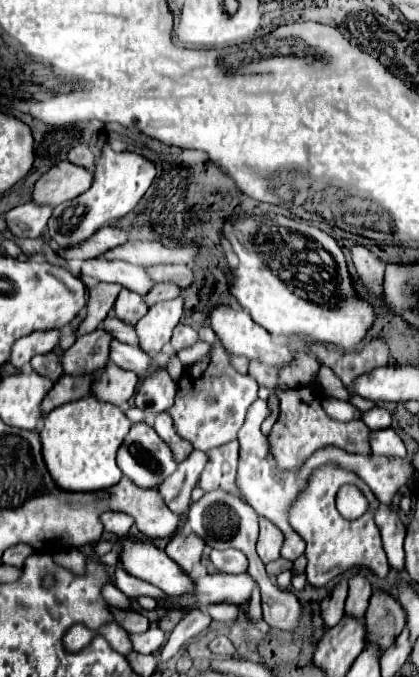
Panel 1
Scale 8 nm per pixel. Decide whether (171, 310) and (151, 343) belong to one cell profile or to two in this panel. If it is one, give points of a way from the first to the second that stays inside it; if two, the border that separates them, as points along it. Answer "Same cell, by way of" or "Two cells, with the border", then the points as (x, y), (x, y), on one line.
Same cell, by way of (160, 323)

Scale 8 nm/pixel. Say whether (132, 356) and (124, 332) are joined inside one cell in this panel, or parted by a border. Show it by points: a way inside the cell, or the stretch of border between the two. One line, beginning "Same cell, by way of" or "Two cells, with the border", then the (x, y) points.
Two cells, with the border (113, 340), (119, 340), (123, 343), (128, 343), (129, 345), (138, 346)

